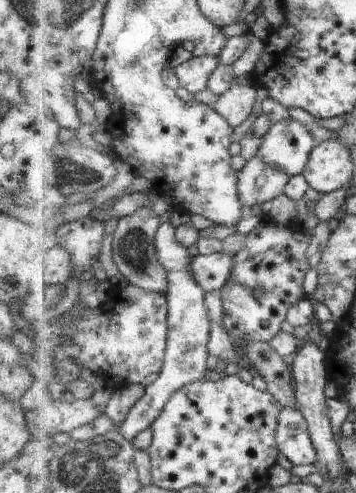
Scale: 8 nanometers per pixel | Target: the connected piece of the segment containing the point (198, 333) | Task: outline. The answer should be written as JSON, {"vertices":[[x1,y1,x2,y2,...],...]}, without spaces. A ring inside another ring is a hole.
{"vertices":[[169,222,162,223,155,238,157,255,166,269,169,287,167,299,169,302,168,322,170,334,167,338,166,361,160,378,154,385,146,387,146,394,130,411,128,418,122,424,122,434,131,440,143,430,150,429,152,423,162,414,170,397,184,385,204,380,208,370,209,340,211,339,211,318,205,305,205,290,197,283,192,261,185,246,179,245,176,238,176,228]]}

